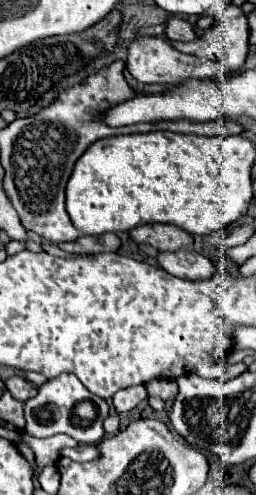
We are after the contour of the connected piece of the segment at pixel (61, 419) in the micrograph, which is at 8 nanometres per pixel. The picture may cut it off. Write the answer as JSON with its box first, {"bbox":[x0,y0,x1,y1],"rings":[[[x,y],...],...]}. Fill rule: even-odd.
{"bbox":[24,374,110,444],"rings":[[[60,374],[52,380],[44,382],[38,388],[38,394],[24,404],[24,416],[26,416],[24,432],[28,432],[36,438],[46,438],[46,436],[54,436],[54,434],[68,434],[68,436],[72,436],[74,440],[78,440],[82,444],[98,444],[104,436],[104,426],[102,424],[108,418],[108,410],[110,410],[110,406],[106,404],[106,400],[92,394],[92,392],[88,392],[76,376]],[[84,400],[90,400],[96,406],[96,418],[90,424],[82,424],[82,422],[76,420],[74,408]]]}

